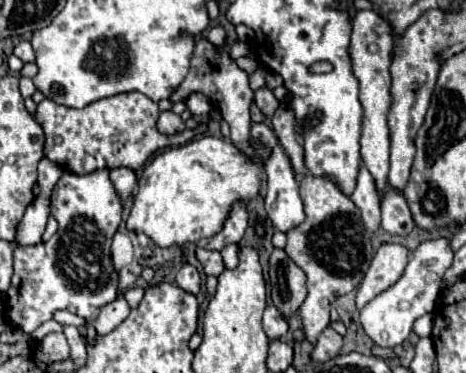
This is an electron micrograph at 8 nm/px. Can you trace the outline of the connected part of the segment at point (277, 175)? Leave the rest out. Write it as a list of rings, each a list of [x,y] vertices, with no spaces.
[[[252,123],[252,137],[264,147],[268,149],[268,157],[264,159],[264,169],[266,169],[266,175],[268,175],[268,189],[266,189],[266,211],[268,211],[268,217],[272,219],[274,227],[278,231],[290,231],[292,227],[300,225],[306,215],[304,215],[304,205],[302,205],[302,199],[300,199],[300,191],[298,191],[298,181],[296,181],[296,175],[294,175],[294,169],[292,169],[292,163],[290,163],[290,157],[284,153],[284,149],[280,147],[276,135],[272,133],[272,129],[264,123]]]

